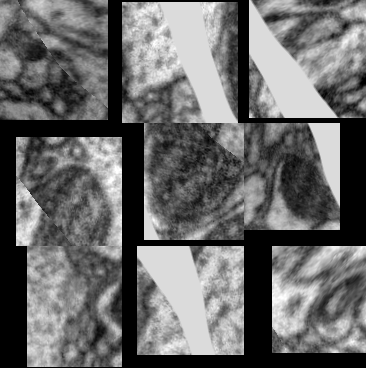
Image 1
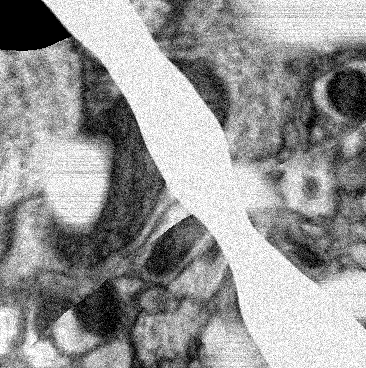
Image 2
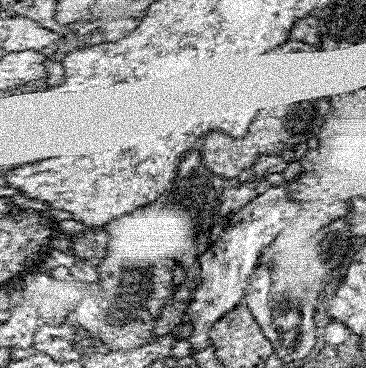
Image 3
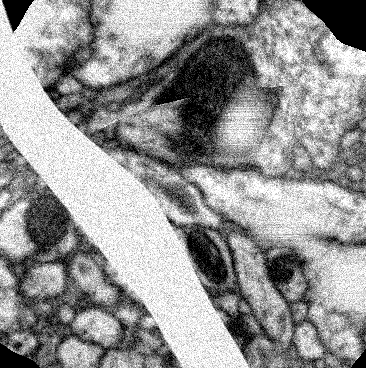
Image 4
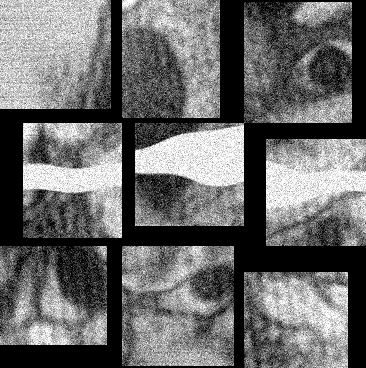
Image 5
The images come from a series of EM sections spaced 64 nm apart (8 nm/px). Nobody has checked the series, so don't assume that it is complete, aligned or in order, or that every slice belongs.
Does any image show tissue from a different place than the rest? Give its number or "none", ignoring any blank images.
3

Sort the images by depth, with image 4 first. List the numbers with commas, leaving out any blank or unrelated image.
4, 5, 1, 2

